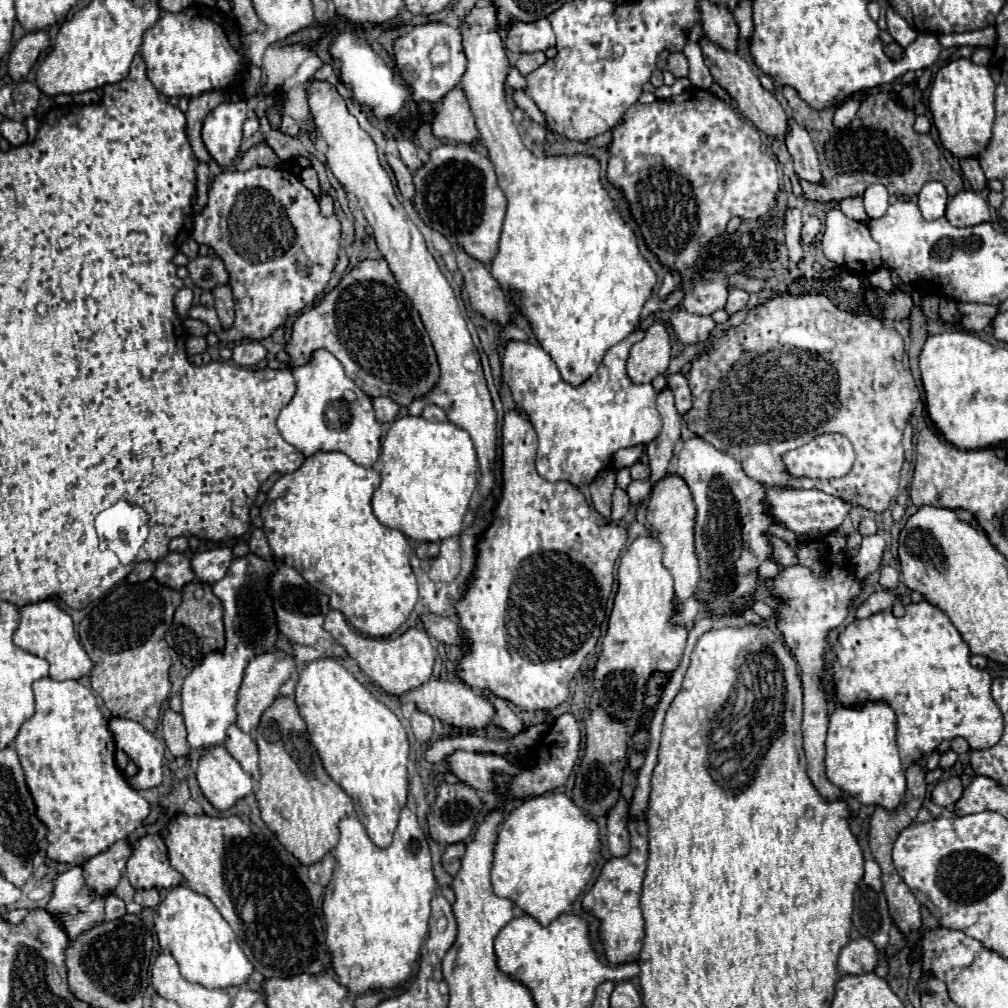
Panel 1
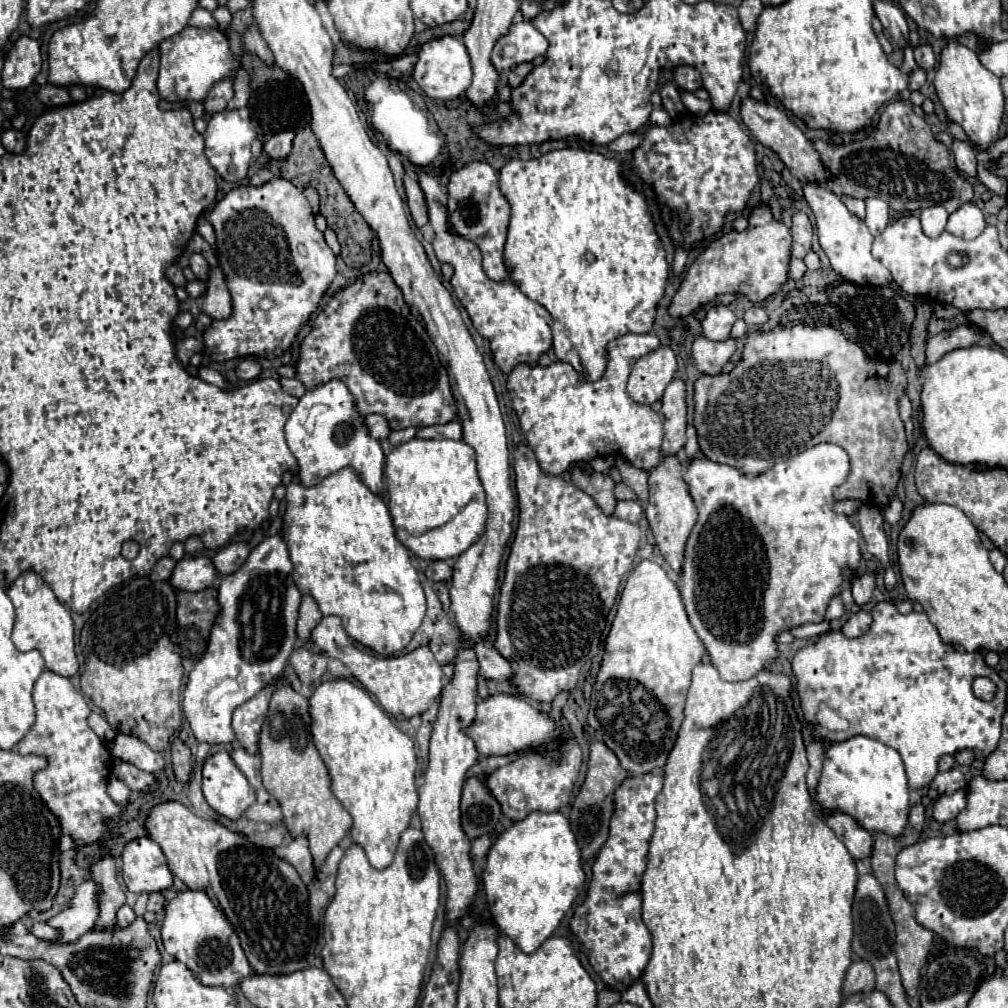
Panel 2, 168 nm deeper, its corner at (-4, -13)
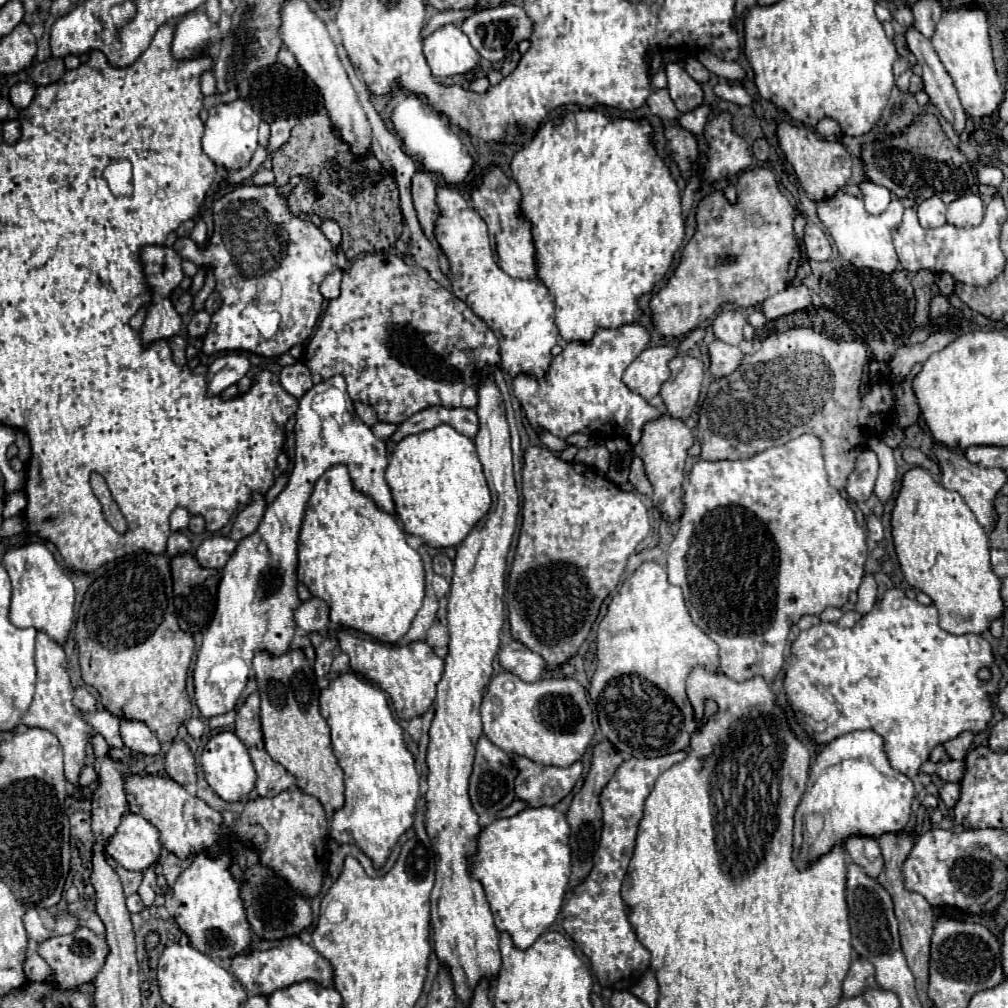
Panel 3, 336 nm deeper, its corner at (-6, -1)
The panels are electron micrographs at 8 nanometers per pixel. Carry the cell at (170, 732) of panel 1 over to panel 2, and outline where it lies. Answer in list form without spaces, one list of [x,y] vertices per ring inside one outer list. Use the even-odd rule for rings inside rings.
[[[175,739],[171,745],[171,757],[173,757],[173,771],[179,783],[189,783],[191,779],[191,751],[189,747],[181,741]]]

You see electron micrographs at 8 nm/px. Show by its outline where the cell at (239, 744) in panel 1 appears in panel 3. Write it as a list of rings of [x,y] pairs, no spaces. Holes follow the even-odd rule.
[[[249,747],[251,761],[257,771],[257,793],[261,797],[275,797],[295,785],[293,775],[289,775],[279,763],[275,763],[265,749]]]

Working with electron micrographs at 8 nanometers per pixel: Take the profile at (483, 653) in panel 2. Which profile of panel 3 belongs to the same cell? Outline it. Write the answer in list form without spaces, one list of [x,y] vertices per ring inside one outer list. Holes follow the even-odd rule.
[[[511,641],[507,645],[501,645],[497,657],[499,657],[499,665],[505,671],[515,673],[523,681],[537,681],[543,675],[545,661],[539,655],[535,655],[533,651],[529,651],[519,641]]]

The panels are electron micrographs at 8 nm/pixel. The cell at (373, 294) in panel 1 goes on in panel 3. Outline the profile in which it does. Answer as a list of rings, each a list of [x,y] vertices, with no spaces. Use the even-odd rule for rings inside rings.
[[[371,253],[371,255],[365,255],[361,259],[357,259],[351,267],[347,267],[343,271],[343,283],[341,283],[341,295],[337,299],[331,299],[329,301],[329,307],[327,311],[323,313],[313,337],[309,339],[307,343],[307,349],[305,349],[305,355],[303,355],[303,363],[309,367],[311,375],[313,375],[313,383],[321,383],[329,377],[333,377],[335,373],[343,375],[345,381],[347,381],[347,391],[349,391],[349,397],[351,401],[361,401],[361,403],[367,403],[371,405],[377,415],[379,415],[379,421],[385,421],[385,423],[403,423],[407,417],[427,409],[427,407],[435,407],[435,405],[443,405],[447,409],[453,409],[453,407],[465,407],[465,409],[475,409],[477,405],[477,379],[475,379],[475,369],[481,369],[485,375],[491,375],[493,369],[497,367],[499,363],[499,343],[497,343],[497,337],[491,329],[487,329],[487,325],[461,301],[457,299],[453,293],[449,293],[445,287],[441,287],[437,281],[433,281],[429,277],[429,273],[417,265],[409,265],[405,263],[401,257],[397,255],[389,255],[389,253]]]

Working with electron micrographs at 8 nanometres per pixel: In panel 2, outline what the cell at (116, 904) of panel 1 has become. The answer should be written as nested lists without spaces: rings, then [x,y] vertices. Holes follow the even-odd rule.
[[[123,905],[119,911],[117,911],[117,929],[123,929],[123,927],[129,927],[131,923],[135,921],[135,913],[129,905]]]

